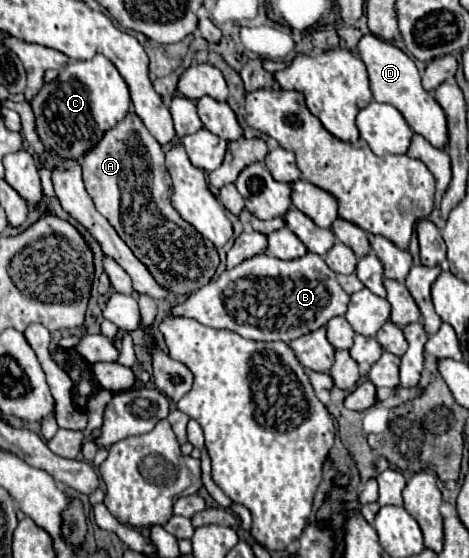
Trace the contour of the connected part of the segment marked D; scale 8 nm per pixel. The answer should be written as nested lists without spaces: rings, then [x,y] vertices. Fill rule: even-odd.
[[[366,34],[360,38],[358,54],[368,68],[372,98],[376,102],[386,102],[386,104],[392,104],[394,108],[398,108],[402,112],[402,116],[406,118],[408,126],[416,134],[424,136],[430,144],[434,144],[434,148],[444,150],[446,148],[446,114],[442,112],[442,108],[434,100],[434,96],[422,88],[420,72],[416,68],[414,60],[408,54],[404,54],[398,46],[394,46],[392,42],[386,42],[374,34]]]

